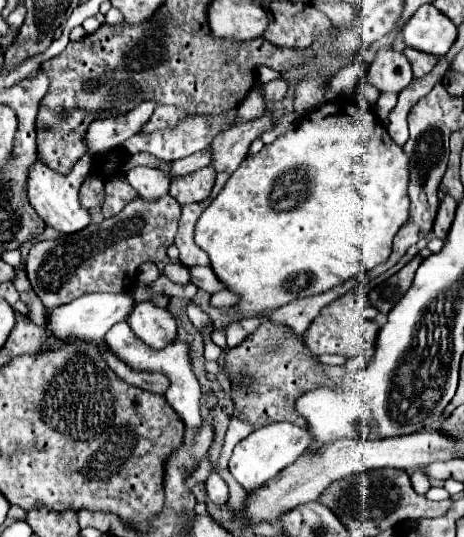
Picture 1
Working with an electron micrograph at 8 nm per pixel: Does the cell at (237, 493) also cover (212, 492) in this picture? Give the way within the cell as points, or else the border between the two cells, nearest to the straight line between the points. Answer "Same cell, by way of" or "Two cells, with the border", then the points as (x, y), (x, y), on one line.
Two cells, with the border (217, 471), (217, 473), (225, 480), (229, 488), (230, 496), (228, 505)

